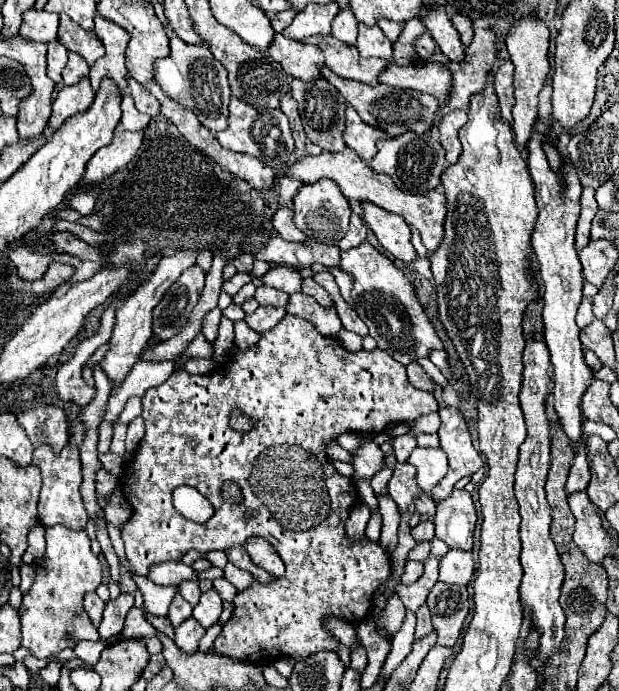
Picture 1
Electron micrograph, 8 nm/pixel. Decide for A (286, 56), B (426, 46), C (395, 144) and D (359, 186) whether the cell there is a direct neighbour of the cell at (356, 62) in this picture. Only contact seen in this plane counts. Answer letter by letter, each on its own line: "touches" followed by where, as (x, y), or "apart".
A: touches (318, 48)
B: apart
C: apart
D: apart

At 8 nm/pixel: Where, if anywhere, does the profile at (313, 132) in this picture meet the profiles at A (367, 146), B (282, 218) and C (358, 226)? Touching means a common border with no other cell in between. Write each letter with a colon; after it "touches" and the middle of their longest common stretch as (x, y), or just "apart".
A: touches (345, 126)
B: apart
C: apart

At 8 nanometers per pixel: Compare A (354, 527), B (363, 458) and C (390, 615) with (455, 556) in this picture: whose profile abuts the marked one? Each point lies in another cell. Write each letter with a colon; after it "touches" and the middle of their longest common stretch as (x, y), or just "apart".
A: apart
B: apart
C: apart

